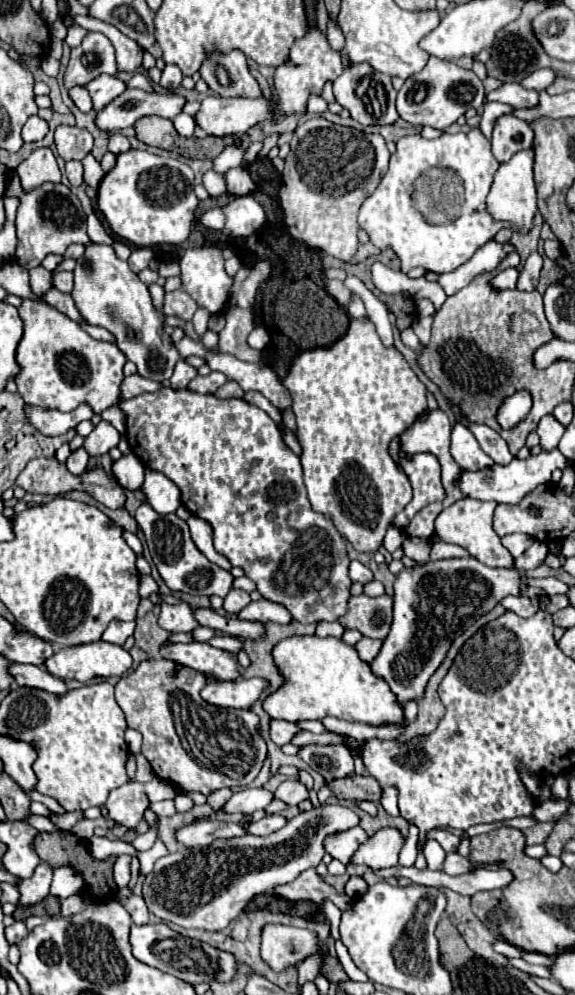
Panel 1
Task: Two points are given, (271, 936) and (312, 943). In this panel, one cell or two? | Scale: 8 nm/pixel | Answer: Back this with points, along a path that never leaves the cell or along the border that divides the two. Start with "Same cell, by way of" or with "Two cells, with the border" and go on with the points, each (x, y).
Same cell, by way of (291, 934)

